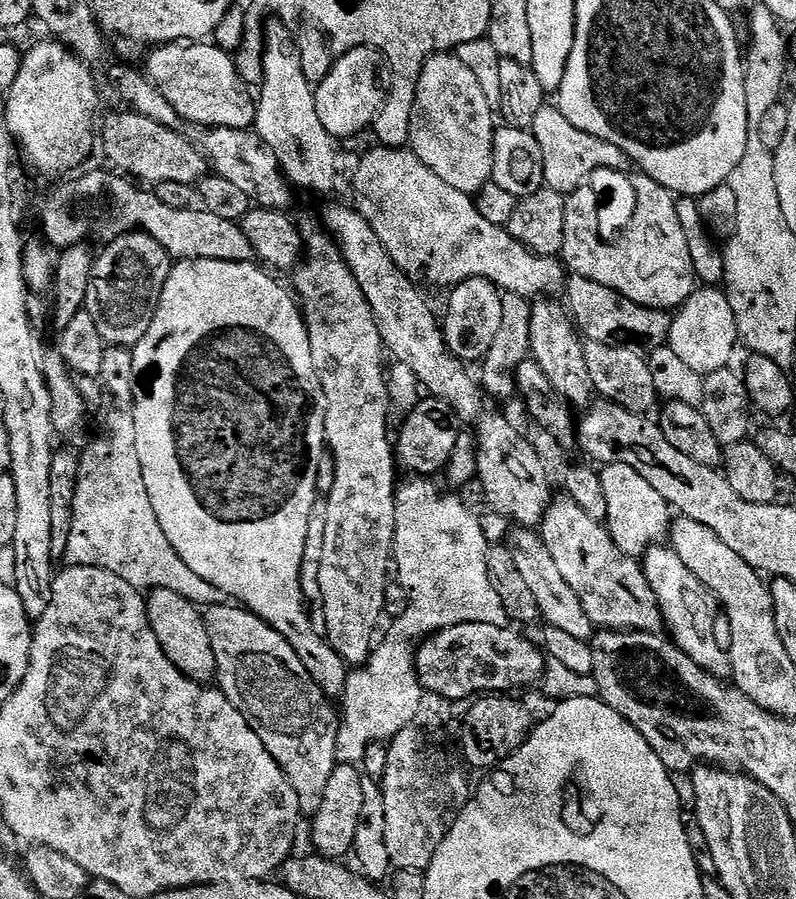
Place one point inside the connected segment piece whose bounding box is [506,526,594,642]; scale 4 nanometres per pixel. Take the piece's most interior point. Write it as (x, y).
(559, 606)

